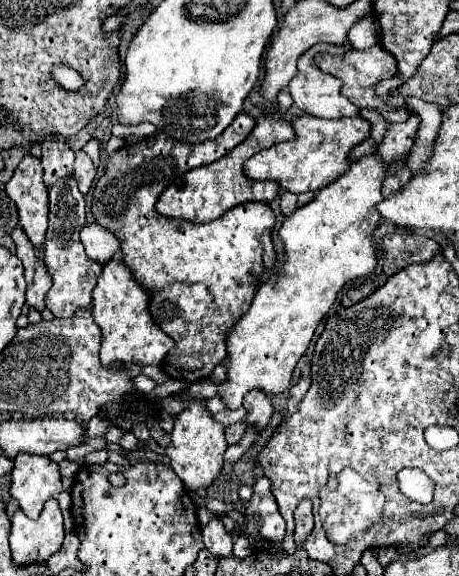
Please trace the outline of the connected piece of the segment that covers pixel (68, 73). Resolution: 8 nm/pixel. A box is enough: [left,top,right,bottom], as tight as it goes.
[51,65,83,91]

